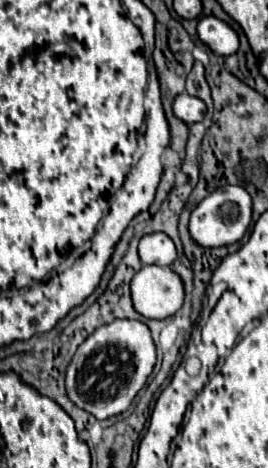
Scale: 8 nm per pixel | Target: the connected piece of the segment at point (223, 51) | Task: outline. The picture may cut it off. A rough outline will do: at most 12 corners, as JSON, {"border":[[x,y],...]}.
{"border":[[215,16],[199,20],[197,36],[217,56],[239,48],[237,34]]}

